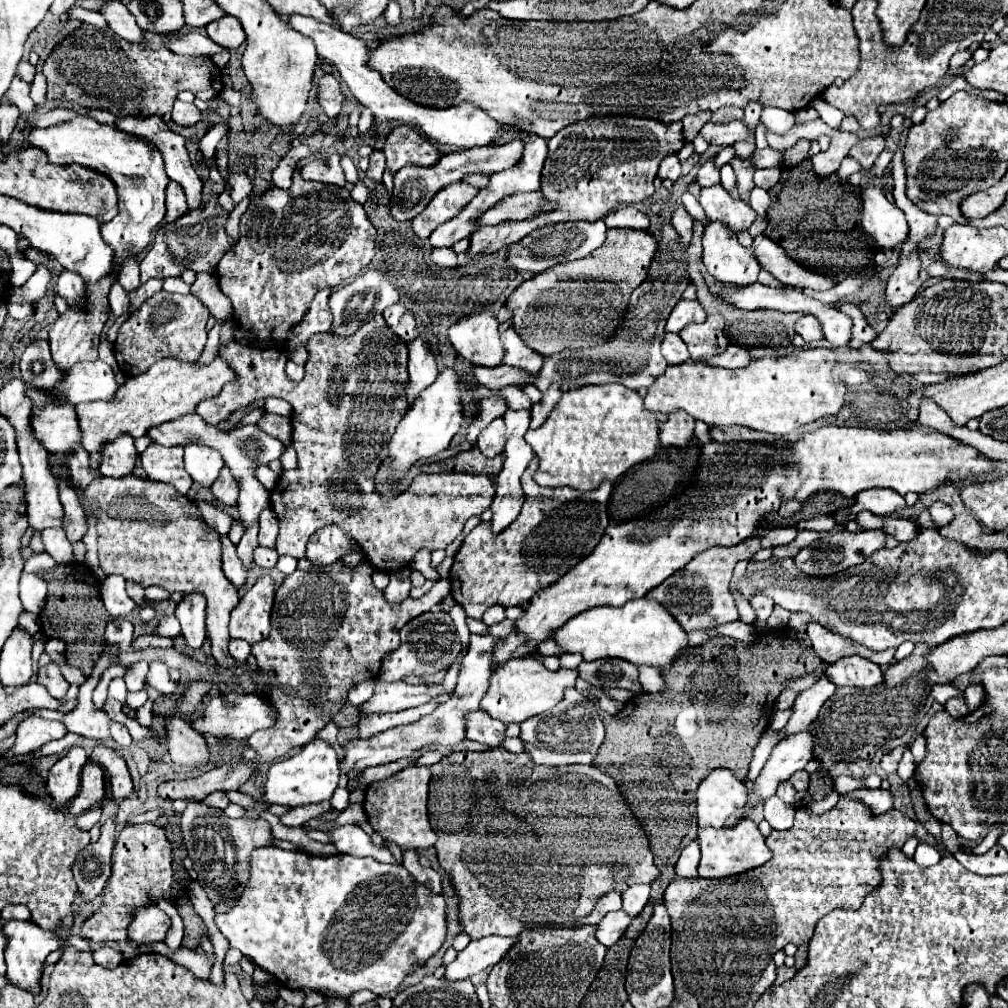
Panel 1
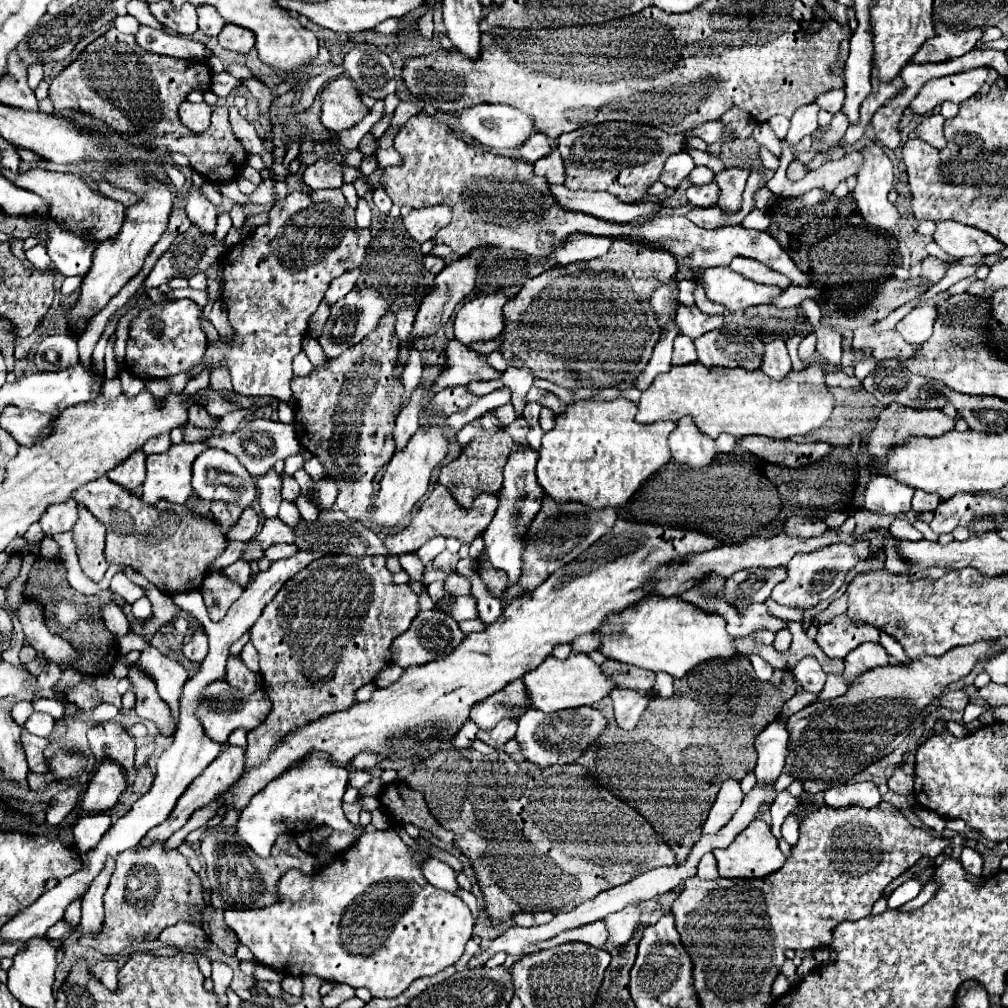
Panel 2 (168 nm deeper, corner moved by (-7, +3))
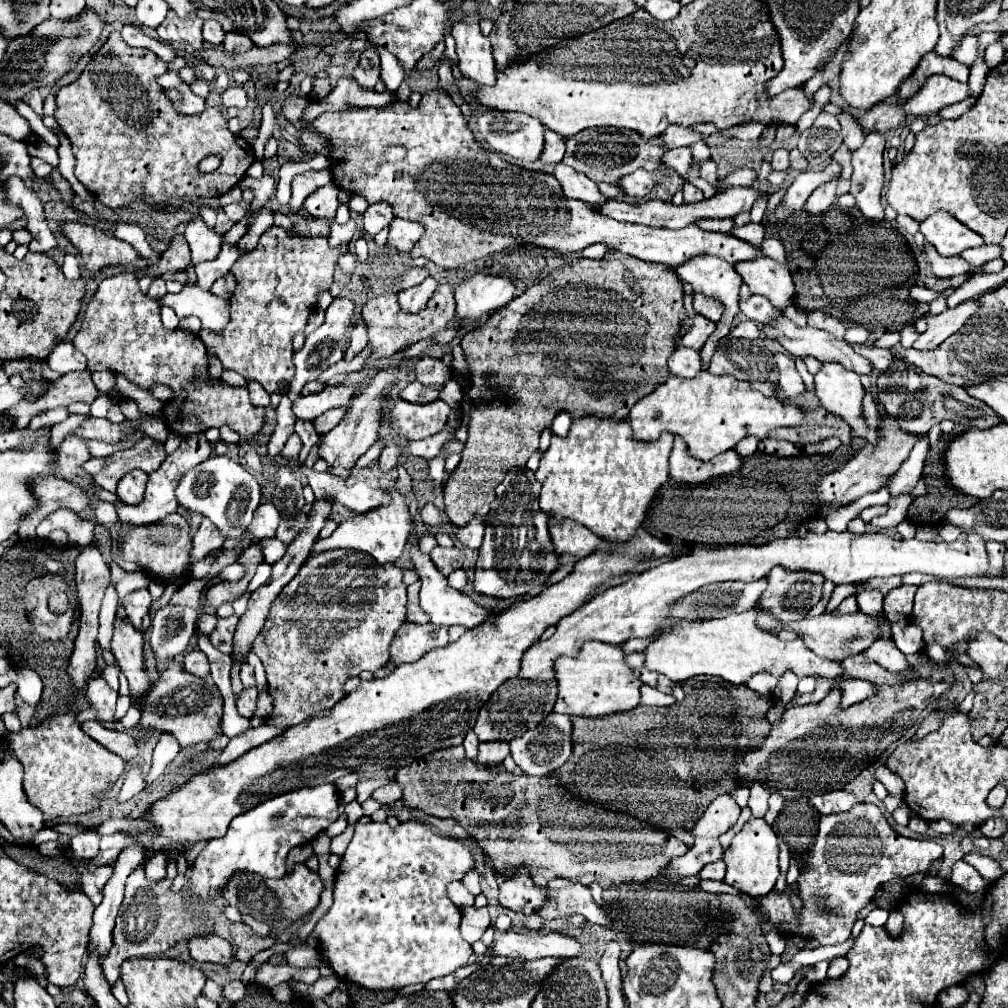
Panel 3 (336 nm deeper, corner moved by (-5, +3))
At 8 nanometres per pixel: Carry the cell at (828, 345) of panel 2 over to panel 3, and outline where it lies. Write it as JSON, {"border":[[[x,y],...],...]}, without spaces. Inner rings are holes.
{"border":[[[822,363],[820,371],[814,375],[816,395],[828,411],[840,415],[854,431],[854,435],[864,437],[868,445],[876,443],[876,429],[868,427],[862,419],[862,397],[864,387],[860,377],[840,363]]]}

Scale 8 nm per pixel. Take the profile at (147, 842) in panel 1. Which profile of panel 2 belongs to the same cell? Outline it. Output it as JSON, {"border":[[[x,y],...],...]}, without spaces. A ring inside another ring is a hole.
{"border":[[[154,843],[150,847],[138,845],[136,849],[124,851],[116,859],[116,871],[104,895],[106,919],[102,931],[96,935],[82,935],[80,943],[98,949],[106,957],[112,957],[134,943],[156,941],[164,927],[180,921],[192,923],[190,911],[194,907],[198,909],[200,923],[204,923],[206,905],[200,891],[200,879],[186,863],[186,857],[176,849],[166,851],[164,843]]]}

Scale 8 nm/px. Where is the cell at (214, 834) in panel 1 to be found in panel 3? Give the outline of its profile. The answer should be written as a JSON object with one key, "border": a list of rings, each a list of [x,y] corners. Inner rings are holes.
{"border":[[[298,863],[294,865],[290,873],[286,873],[280,879],[260,879],[254,873],[252,875],[238,873],[230,879],[222,897],[226,899],[228,905],[236,907],[240,913],[246,913],[246,915],[252,915],[254,919],[270,923],[274,929],[286,929],[292,921],[300,919],[302,915],[306,915],[318,905],[320,893],[322,893],[320,875],[310,871],[304,863]]]}

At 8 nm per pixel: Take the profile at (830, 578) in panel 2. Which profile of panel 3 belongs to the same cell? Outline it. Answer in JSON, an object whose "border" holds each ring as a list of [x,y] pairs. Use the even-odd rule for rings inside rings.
{"border":[[[774,567],[768,575],[768,589],[758,601],[758,607],[774,611],[774,615],[778,615],[784,623],[798,621],[804,619],[808,609],[822,599],[822,587],[824,577],[820,573]]]}

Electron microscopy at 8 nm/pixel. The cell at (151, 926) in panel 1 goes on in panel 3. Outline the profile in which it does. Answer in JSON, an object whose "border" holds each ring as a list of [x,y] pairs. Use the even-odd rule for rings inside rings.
{"border":[[[202,935],[192,937],[188,941],[190,957],[194,961],[212,961],[212,963],[230,963],[232,945],[218,935]]]}

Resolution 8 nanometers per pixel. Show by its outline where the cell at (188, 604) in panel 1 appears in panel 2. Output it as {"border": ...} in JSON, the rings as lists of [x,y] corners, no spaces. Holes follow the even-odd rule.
{"border":[[[198,631],[192,635],[192,641],[186,643],[182,647],[182,653],[188,661],[192,663],[202,663],[204,661],[204,655],[208,653],[208,639],[204,635],[204,631]]]}

